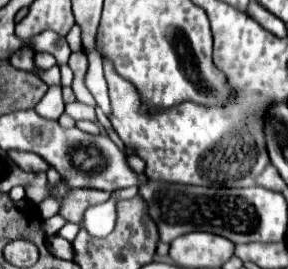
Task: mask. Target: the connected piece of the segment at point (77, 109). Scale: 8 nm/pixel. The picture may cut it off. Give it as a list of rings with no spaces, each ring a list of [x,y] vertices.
[[[76,100],[72,103],[66,104],[64,112],[72,117],[75,121],[90,118],[90,120],[93,120],[99,125],[100,133],[106,134],[104,127],[97,120],[94,107],[88,106]]]

